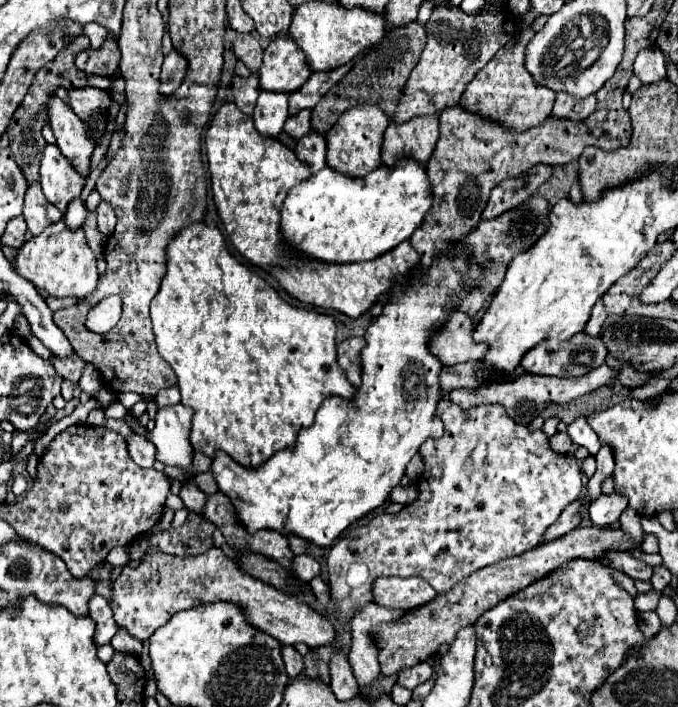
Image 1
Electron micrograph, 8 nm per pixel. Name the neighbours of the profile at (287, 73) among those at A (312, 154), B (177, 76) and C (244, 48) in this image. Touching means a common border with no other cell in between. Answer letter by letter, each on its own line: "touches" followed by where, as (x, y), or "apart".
A: apart
B: apart
C: touches (262, 61)

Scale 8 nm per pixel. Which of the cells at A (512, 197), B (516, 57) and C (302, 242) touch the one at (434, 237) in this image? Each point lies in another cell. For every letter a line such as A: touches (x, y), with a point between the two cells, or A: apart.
A: touches (507, 178)
B: touches (500, 122)
C: touches (429, 205)

